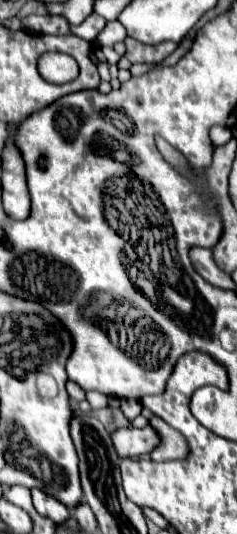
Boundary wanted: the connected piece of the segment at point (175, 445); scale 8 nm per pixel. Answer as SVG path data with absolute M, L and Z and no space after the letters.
M158 416L150 418L150 426L158 428L158 432L162 432L162 444L158 448L154 448L154 452L150 452L150 458L154 462L166 462L166 460L176 460L176 458L186 458L188 444L186 444L186 440L184 440L184 436L180 432L176 432L174 428L170 428Z

